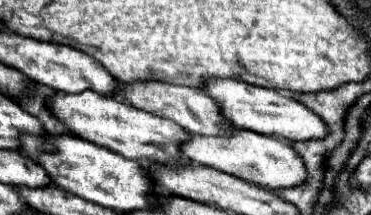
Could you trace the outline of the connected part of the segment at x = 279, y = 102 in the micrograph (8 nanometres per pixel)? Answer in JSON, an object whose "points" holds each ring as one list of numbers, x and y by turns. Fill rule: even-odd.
{"points":[[210,78,204,82,202,88,206,94,212,96,212,100,218,100,222,108,222,116,226,116,226,120,230,120,238,128,246,128,258,134,278,134,286,140,324,138,326,134,322,118,310,112,308,108,304,108,290,94,262,86,252,86,240,80,222,80,222,78]]}

